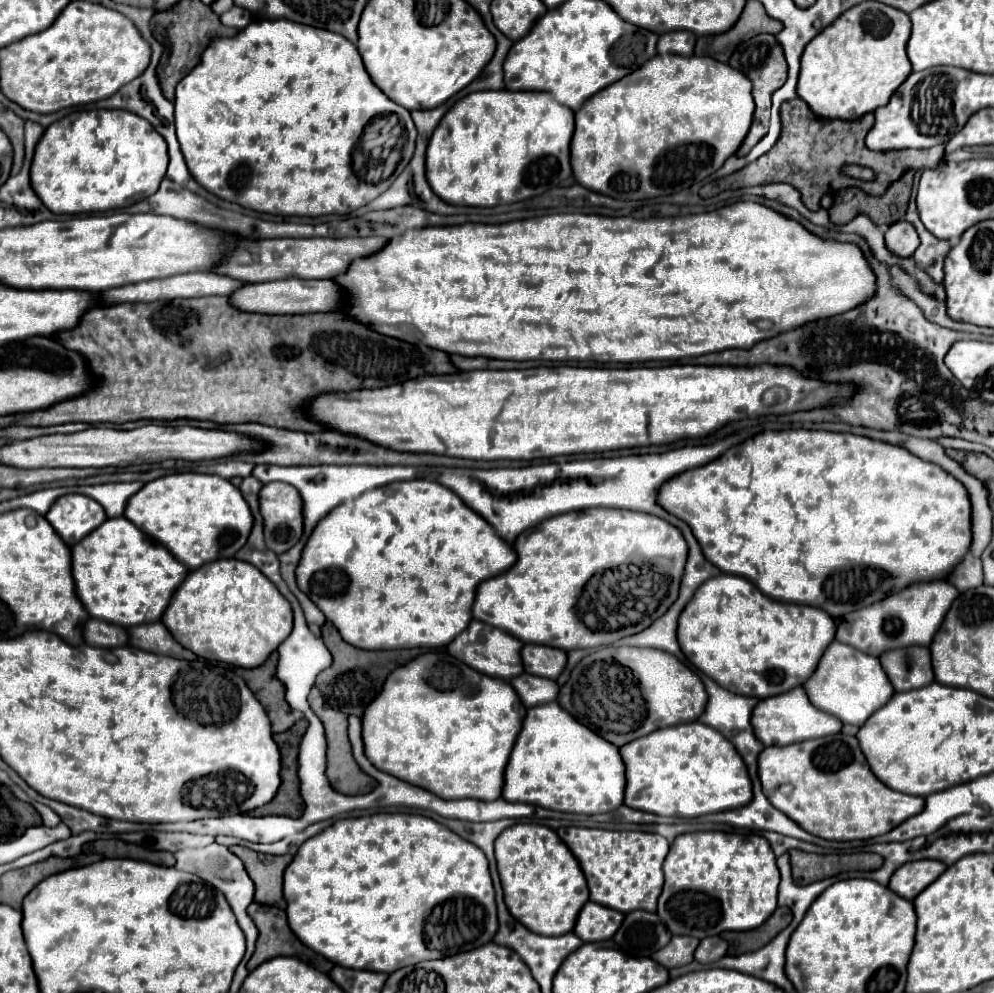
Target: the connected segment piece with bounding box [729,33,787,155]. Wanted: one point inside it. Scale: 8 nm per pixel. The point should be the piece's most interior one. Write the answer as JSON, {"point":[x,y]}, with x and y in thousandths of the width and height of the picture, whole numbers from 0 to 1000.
{"point":[766,58]}

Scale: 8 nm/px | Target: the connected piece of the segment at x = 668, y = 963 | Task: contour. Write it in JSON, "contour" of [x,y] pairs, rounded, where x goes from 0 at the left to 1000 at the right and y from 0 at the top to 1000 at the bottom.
{"contour":[[[677,942],[675,948],[665,958],[657,960],[657,966],[671,976],[687,974],[687,972],[693,972],[697,968],[697,960],[699,960],[701,952],[703,952],[703,946]]]}

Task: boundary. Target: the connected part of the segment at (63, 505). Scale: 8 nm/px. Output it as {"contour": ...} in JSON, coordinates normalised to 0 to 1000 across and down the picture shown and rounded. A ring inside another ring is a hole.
{"contour":[[[77,496],[59,501],[45,521],[69,551],[108,525],[104,511],[96,503]]]}

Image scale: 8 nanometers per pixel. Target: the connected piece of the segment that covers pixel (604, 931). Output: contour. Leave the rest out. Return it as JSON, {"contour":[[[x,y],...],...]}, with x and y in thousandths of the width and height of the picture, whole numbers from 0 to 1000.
{"contour":[[[593,907],[582,919],[576,940],[580,940],[589,950],[615,946],[619,942],[619,938],[625,934],[627,923],[629,921],[619,915],[613,915],[613,913]]]}

